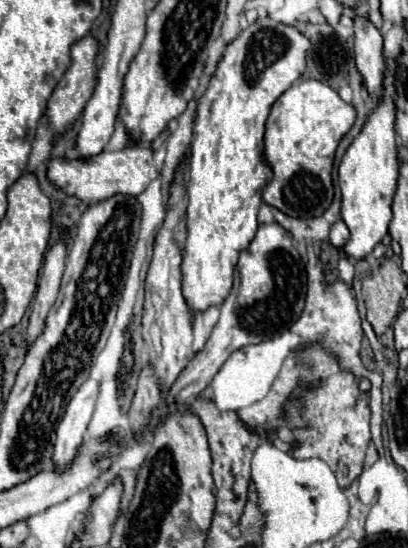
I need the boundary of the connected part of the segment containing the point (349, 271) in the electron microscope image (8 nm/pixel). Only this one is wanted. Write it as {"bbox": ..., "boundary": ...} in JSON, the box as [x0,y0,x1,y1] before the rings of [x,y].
{"bbox":[338,256,354,286],"boundary":[[[346,256],[340,258],[338,262],[338,276],[342,278],[342,282],[346,282],[348,286],[352,286],[352,278],[354,278],[354,266],[350,264],[350,260]]]}

